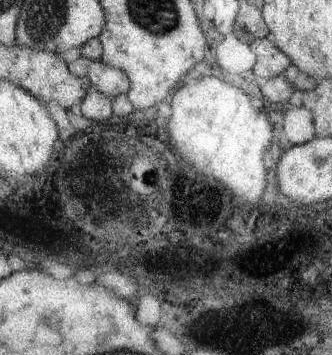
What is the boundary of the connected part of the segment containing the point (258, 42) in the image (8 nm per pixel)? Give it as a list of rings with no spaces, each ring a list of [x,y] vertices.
[[[257,38],[248,43],[253,52],[255,63],[252,74],[265,79],[282,74],[290,66],[291,60],[269,39]]]

